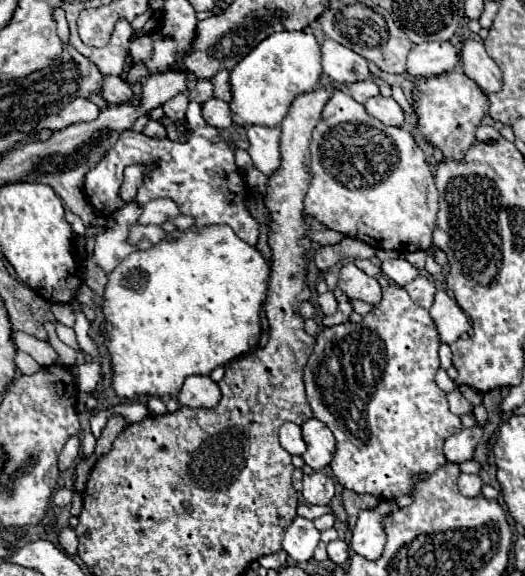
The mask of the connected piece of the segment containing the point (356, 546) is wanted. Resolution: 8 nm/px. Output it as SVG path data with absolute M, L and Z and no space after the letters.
M401 496L391 502L381 502L375 510L363 510L353 528L351 548L367 560L377 560L385 548L385 532L381 524L383 516L401 506L409 506L411 502L413 502L413 496Z

